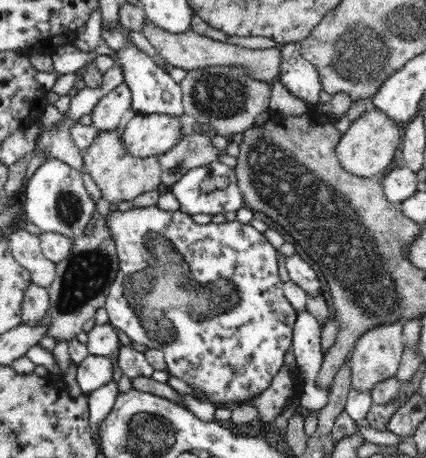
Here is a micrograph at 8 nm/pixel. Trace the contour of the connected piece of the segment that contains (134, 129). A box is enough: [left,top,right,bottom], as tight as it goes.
[121,114,183,158]

